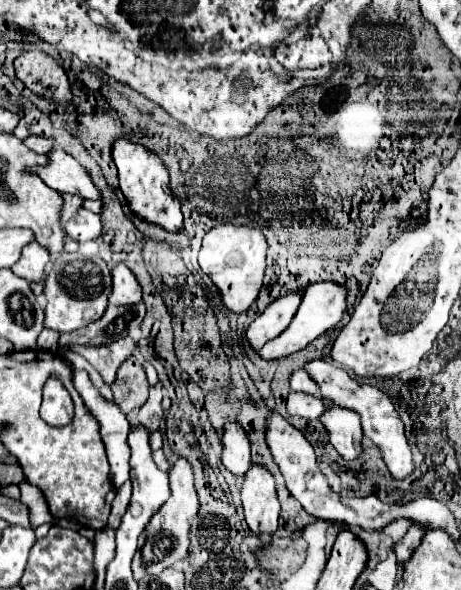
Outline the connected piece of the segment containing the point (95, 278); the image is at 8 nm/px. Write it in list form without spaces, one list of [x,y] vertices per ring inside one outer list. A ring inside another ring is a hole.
[[[61,253],[53,259],[53,269],[45,279],[43,295],[47,299],[45,307],[45,327],[65,333],[81,329],[93,321],[97,321],[105,309],[111,293],[111,271],[103,261],[93,263],[75,253]]]

